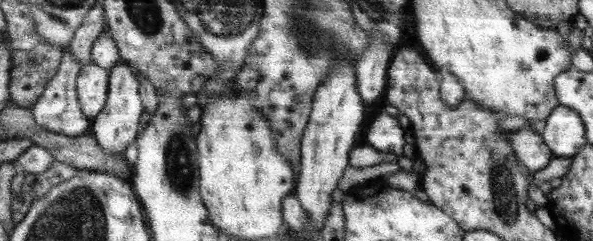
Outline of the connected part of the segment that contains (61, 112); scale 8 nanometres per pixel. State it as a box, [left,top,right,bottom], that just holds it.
[32,48,93,138]

